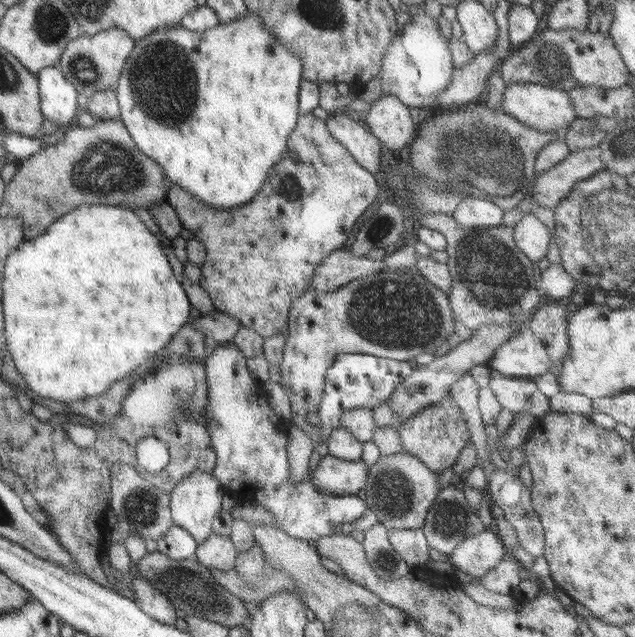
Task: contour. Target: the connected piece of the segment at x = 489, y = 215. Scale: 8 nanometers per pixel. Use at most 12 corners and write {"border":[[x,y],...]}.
{"border":[[464,195],[452,217],[465,228],[498,227],[504,211]]}

